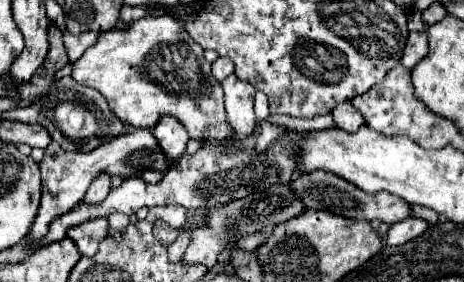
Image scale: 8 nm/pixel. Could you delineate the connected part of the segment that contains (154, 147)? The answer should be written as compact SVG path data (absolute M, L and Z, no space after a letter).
M132 128L120 136L116 136L114 140L98 146L94 152L90 154L78 154L78 152L66 152L60 148L60 152L50 152L52 142L48 144L48 148L44 150L44 160L40 162L40 172L42 172L42 202L38 208L38 216L30 228L30 236L44 236L46 228L50 224L50 220L54 220L54 216L60 216L64 212L68 212L70 208L74 208L78 202L82 202L90 180L96 176L96 172L104 170L110 176L122 176L122 178L130 178L130 176L140 176L144 170L158 170L158 172L166 172L168 168L172 168L174 160L168 160L162 152L162 148L158 146L158 140L154 138L154 134L146 128Z

